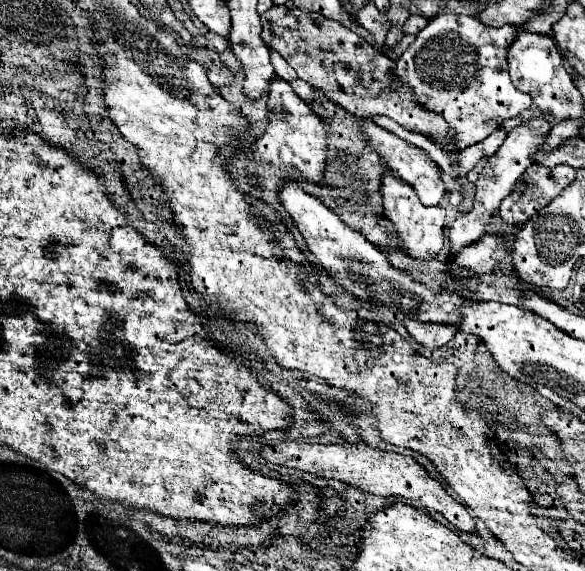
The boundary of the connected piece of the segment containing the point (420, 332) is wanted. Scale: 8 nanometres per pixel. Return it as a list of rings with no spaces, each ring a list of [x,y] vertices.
[[[405,321],[405,327],[409,331],[409,335],[419,341],[421,345],[425,345],[427,349],[435,349],[445,345],[447,341],[453,339],[453,335],[457,333],[457,327],[449,325],[449,323],[421,323],[421,321]]]

